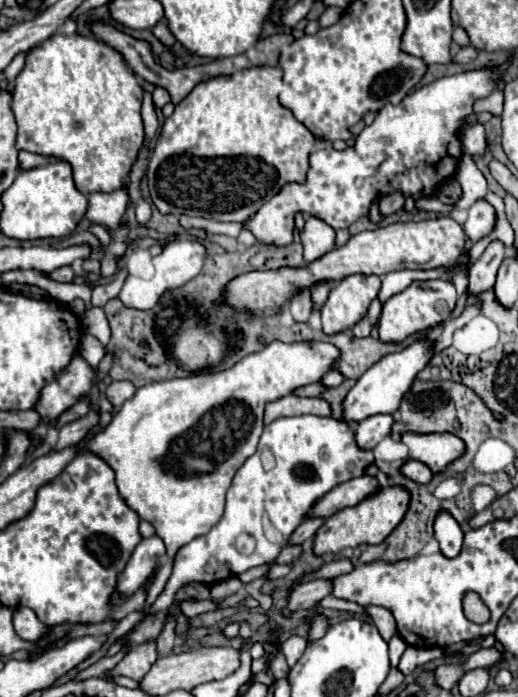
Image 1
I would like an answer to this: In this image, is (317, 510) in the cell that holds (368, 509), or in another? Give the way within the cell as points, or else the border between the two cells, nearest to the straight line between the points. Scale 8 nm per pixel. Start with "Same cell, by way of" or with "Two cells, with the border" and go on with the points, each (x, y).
Two cells, with the border (325, 518), (331, 517), (334, 513), (338, 513), (338, 511), (346, 507), (358, 505), (360, 501), (370, 497), (370, 495), (374, 495), (383, 486)

